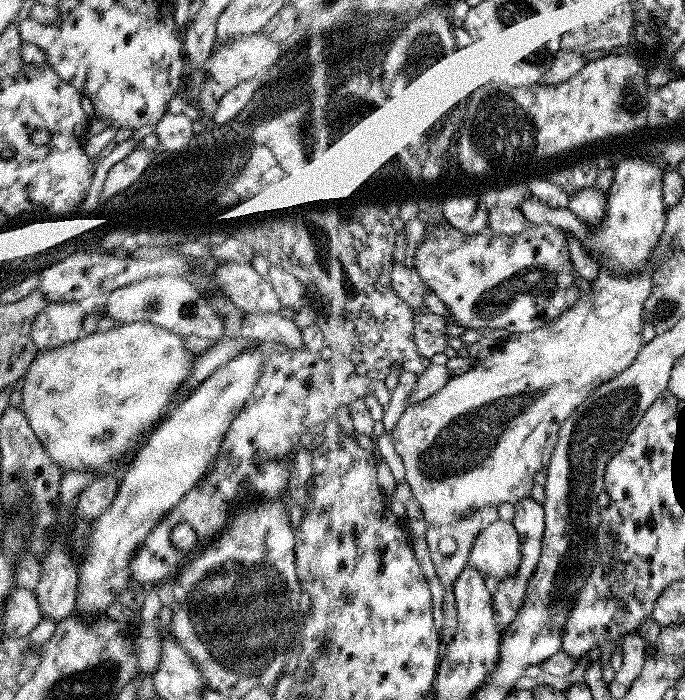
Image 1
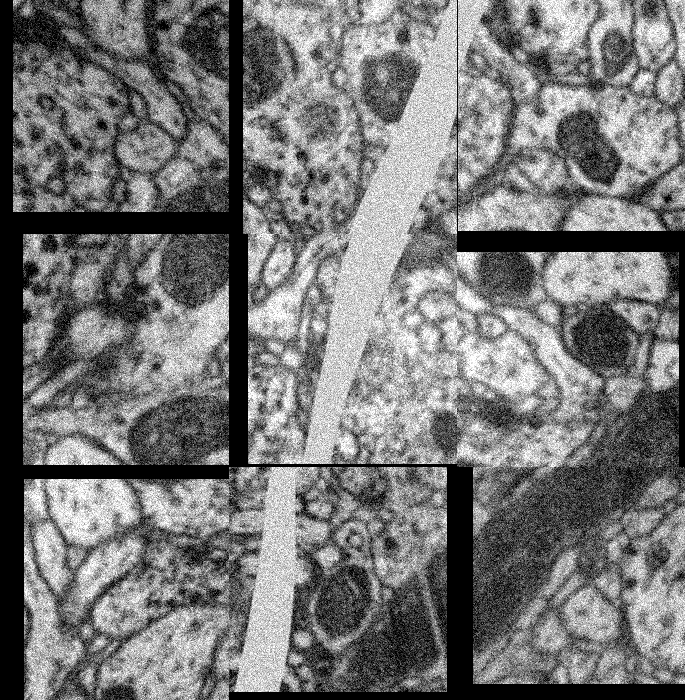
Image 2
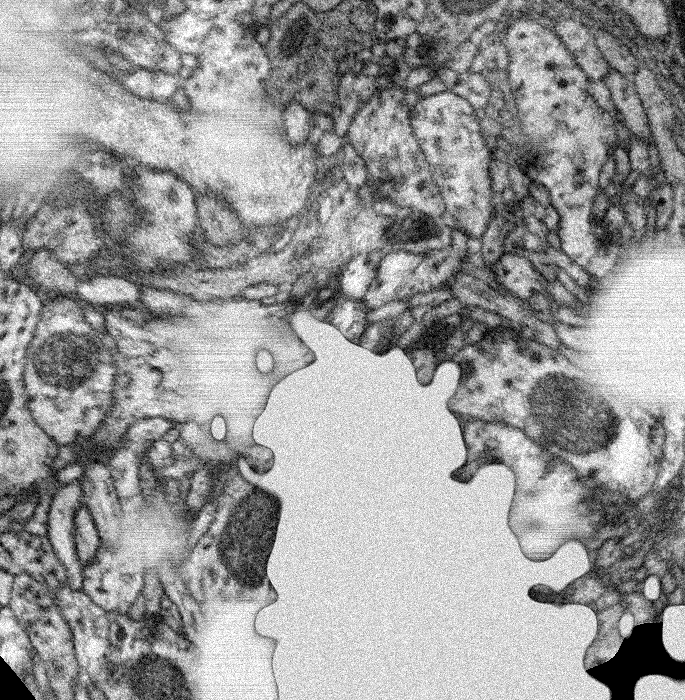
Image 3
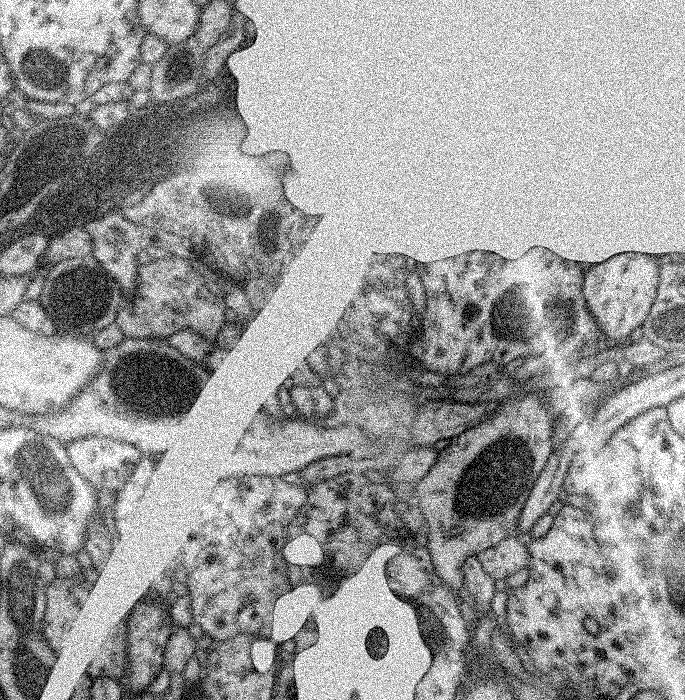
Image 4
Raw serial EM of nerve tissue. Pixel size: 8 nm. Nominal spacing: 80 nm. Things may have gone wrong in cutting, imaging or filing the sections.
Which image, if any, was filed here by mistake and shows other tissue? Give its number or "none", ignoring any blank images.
3

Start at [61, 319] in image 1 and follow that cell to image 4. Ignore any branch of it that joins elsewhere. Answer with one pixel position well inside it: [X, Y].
[29, 314]

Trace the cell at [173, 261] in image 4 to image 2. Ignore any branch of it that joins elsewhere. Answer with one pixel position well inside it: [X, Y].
[506, 363]

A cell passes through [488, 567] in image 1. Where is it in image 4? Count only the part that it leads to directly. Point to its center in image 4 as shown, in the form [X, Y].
[511, 554]

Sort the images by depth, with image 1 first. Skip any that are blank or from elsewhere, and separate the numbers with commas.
1, 2, 4

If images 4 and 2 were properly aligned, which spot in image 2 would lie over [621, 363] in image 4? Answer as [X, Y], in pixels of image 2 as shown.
[68, 397]

